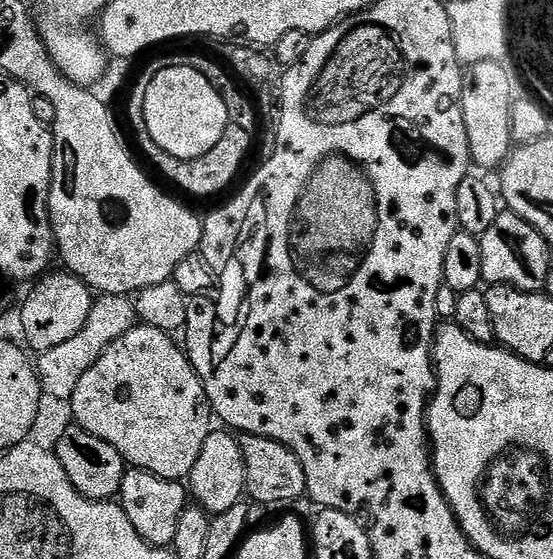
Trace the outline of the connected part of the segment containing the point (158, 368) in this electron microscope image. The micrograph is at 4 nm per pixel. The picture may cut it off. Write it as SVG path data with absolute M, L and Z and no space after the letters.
M143 324L132 326L130 332L118 336L118 340L98 356L90 372L78 380L71 403L75 425L110 444L129 467L179 482L187 479L194 468L198 452L202 452L202 444L206 444L206 436L213 429L214 415L198 372L192 366L185 347L176 340L158 328Z

